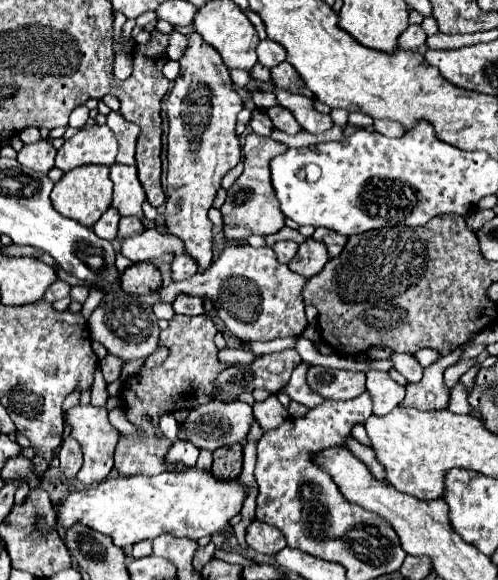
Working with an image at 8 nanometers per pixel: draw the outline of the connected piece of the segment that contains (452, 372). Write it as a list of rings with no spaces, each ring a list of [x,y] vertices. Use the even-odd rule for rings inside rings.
[[[461,360],[461,362],[457,362],[455,366],[447,368],[447,370],[445,370],[445,374],[443,374],[447,390],[451,392],[451,390],[453,390],[453,386],[459,382],[459,378],[461,378],[469,368],[473,368],[473,366],[475,366],[475,360]],[[451,378],[453,378],[453,386],[451,386]]]

